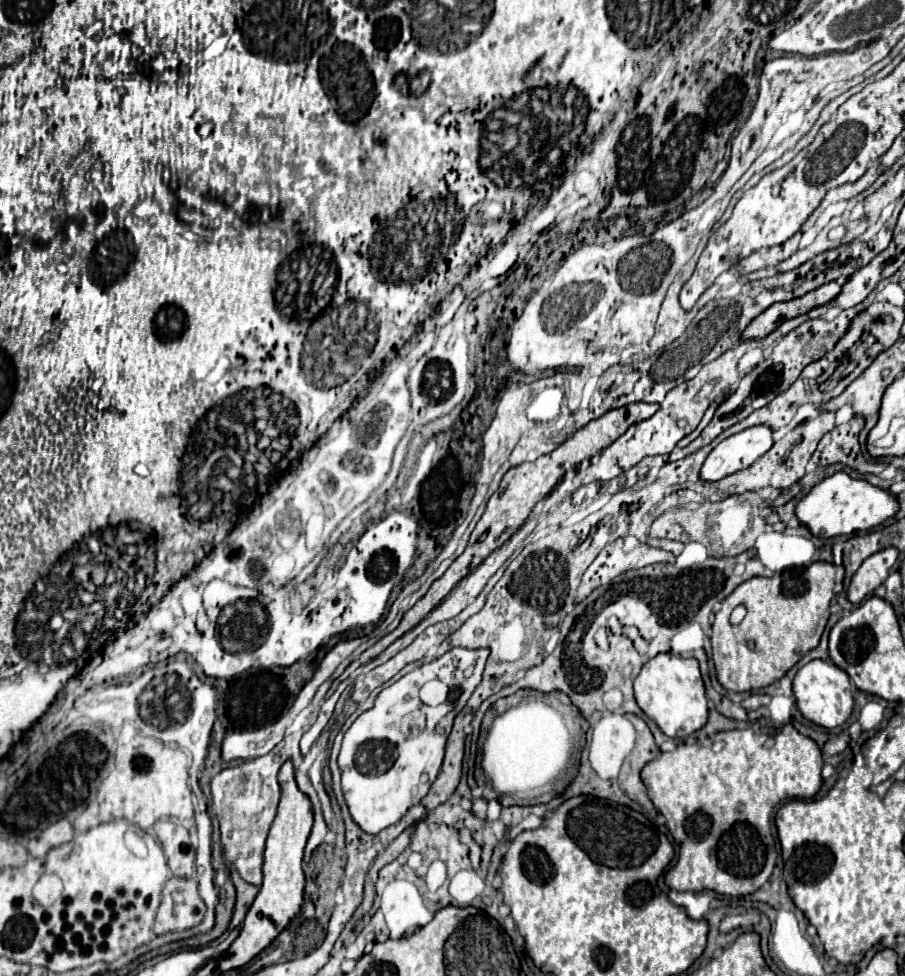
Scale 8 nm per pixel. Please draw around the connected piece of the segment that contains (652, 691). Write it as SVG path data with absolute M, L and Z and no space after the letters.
M658 653L634 679L634 695L640 709L656 721L668 737L686 737L708 721L708 697L696 659L682 659L674 653Z

